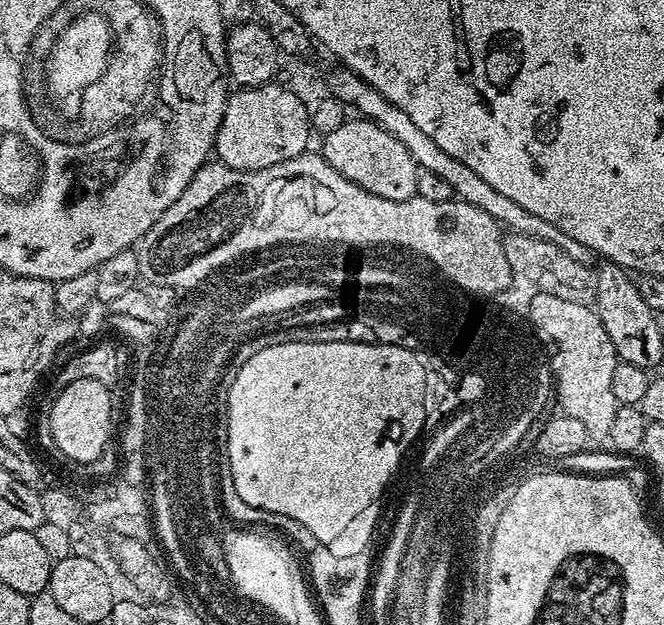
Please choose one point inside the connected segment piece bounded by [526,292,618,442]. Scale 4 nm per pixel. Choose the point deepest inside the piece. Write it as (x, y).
(582, 357)

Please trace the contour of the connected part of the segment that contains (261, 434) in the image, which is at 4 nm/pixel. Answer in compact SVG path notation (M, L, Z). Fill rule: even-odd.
M290 342L270 346L260 350L238 370L228 392L229 406L232 408L232 441L227 444L226 460L230 462L226 472L236 479L237 492L249 509L261 508L271 512L273 517L286 514L297 522L302 522L310 534L319 542L329 542L340 534L353 518L366 506L381 499L384 487L392 480L392 475L400 468L408 447L420 436L424 419L428 416L428 372L411 347L400 343L359 344L358 342Z

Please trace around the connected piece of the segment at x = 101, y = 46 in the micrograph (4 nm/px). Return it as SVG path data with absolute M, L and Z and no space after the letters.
M87 12L70 23L52 44L44 63L47 93L54 99L77 97L101 77L111 52L112 32L101 15Z

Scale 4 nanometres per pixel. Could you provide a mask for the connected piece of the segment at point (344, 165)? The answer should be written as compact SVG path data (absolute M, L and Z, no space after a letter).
M345 119L344 124L338 126L338 130L327 133L323 140L324 160L330 162L330 166L334 166L334 170L338 170L343 176L350 178L350 182L362 186L362 190L370 190L371 195L387 200L409 200L410 197L417 195L416 172L418 173L418 166L414 162L410 150L406 150L406 146L402 146L402 142L398 142L398 138L394 138L394 134L390 134L372 120Z

